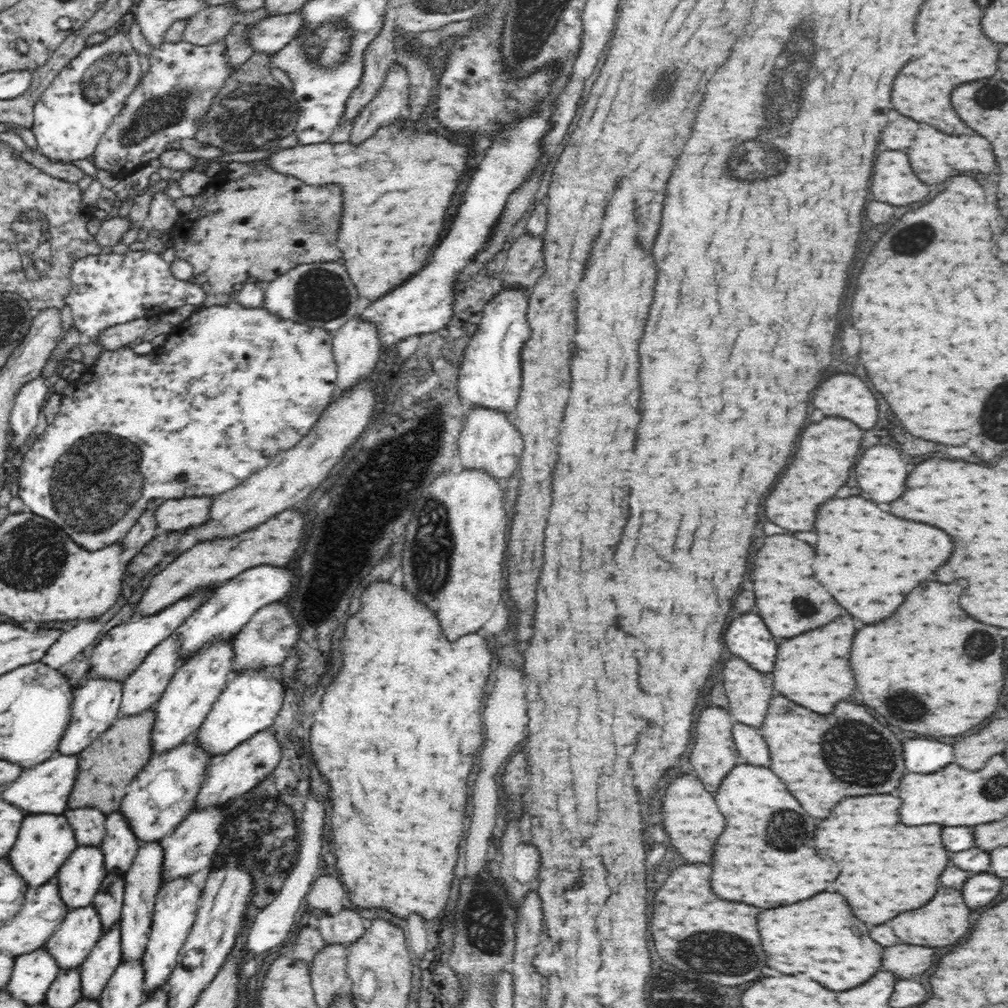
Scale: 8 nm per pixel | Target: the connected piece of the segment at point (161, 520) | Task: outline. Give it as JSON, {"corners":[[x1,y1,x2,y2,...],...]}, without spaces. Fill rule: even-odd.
{"corners":[[182,498,182,500,168,500,160,508,155,507,155,519,159,531,179,531,205,523,210,502,212,502,210,498]]}

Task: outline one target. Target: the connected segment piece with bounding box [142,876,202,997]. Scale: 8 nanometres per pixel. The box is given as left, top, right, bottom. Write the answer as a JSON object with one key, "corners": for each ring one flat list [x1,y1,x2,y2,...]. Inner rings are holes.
{"corners":[[188,876,174,878,161,884,155,896,149,942,143,954,145,996,154,990,163,988,177,964,178,953,181,951,187,936,193,927,199,909,200,888,190,881]]}

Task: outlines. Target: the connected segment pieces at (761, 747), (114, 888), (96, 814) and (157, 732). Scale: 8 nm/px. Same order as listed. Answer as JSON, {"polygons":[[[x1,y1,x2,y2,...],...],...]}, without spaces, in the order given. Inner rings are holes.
{"polygons":[[[734,721,731,734,740,762,754,764,754,766,768,766,770,764,768,746,766,746,766,741,762,738,759,728]],[[107,872,92,904,99,914,102,933,108,932,117,921,121,920,124,889,124,874]],[[96,808,67,809,64,816,71,824,77,846,101,846,106,815]],[[228,638,224,642,204,646,200,652,183,661,184,664,179,666,162,698,153,708,156,714,150,738,152,755,172,750,196,734,232,677,233,656,233,641]]]}

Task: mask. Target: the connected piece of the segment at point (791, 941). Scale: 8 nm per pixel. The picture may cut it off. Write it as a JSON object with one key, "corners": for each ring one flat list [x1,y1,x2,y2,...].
{"corners":[[820,892,784,908,764,910,758,916,758,932,766,952,766,964,782,974,804,972,834,992,864,984,878,972,884,948,868,936,870,930,866,924,852,916,848,908,840,894]]}

